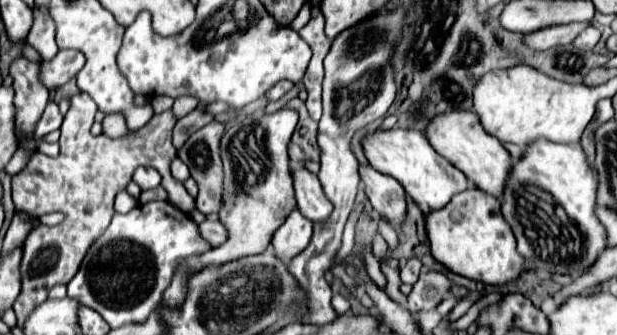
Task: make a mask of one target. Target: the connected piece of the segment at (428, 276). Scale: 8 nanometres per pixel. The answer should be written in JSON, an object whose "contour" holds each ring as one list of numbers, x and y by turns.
{"contour":[[422,270,420,280,414,284,410,296,408,296,408,310,420,312,420,310,432,310,436,308,444,298,450,294,452,282,442,274,434,270]]}

